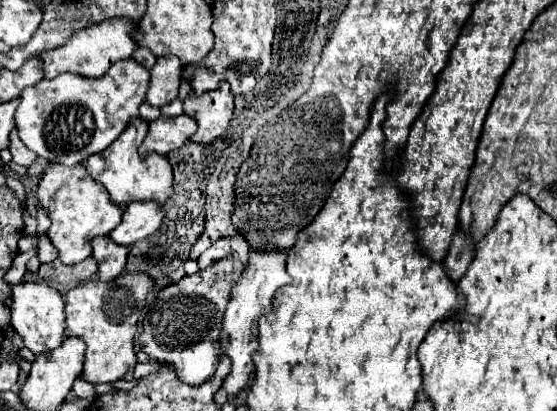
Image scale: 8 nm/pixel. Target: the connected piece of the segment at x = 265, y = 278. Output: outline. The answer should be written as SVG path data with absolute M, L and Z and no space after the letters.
M278 249L250 251L248 263L244 265L240 279L232 287L228 309L224 315L224 331L222 331L222 339L226 341L224 353L232 359L232 369L222 385L228 391L228 395L236 395L240 389L246 387L250 373L254 369L252 355L258 349L258 317L262 317L262 313L270 313L270 299L274 297L276 289L286 283L290 283L290 275L286 273L284 251L278 251Z

